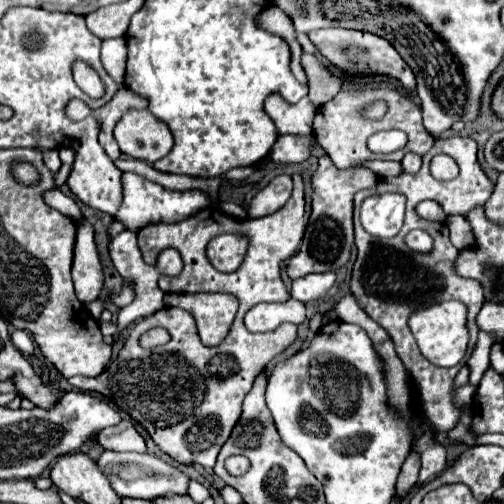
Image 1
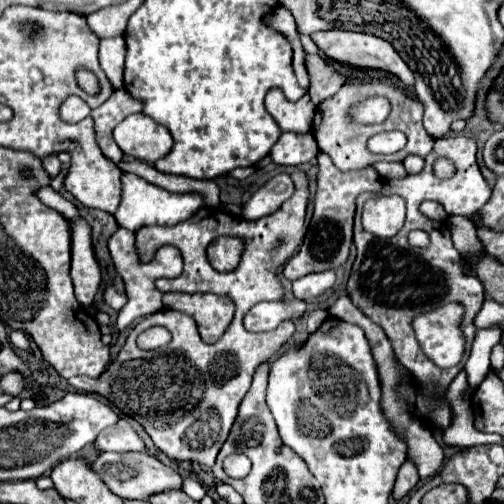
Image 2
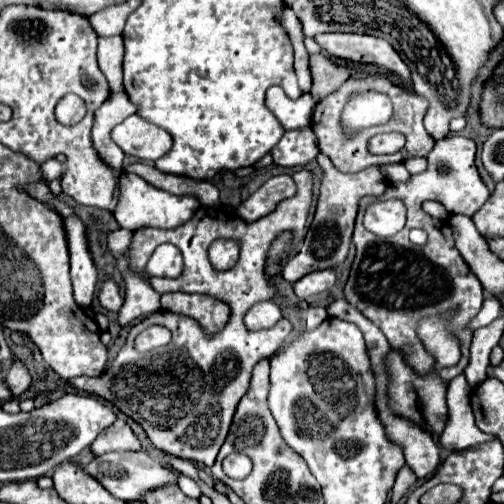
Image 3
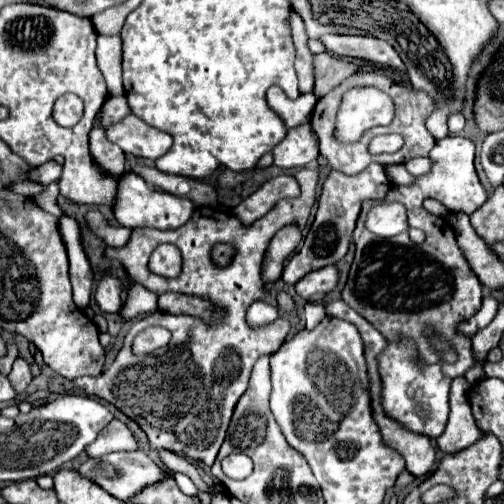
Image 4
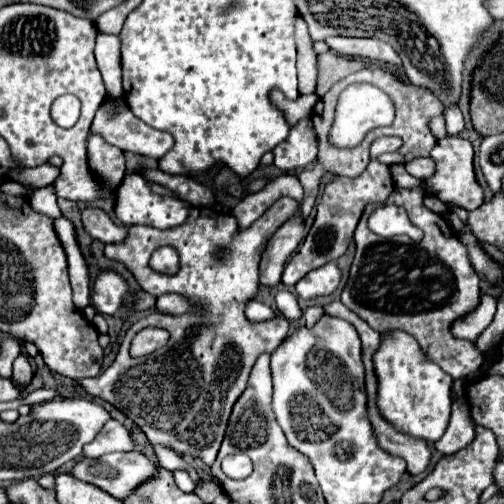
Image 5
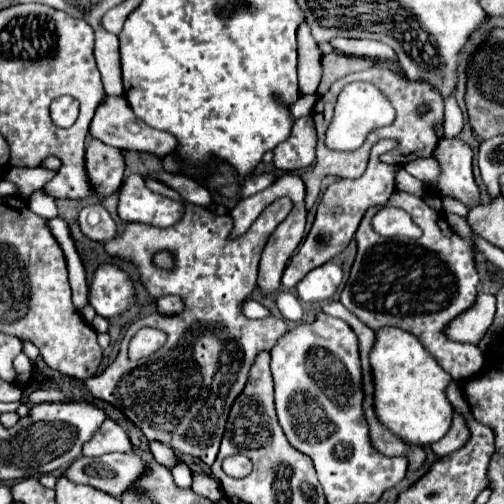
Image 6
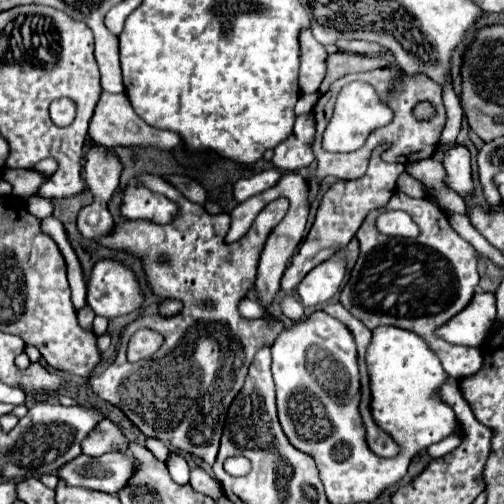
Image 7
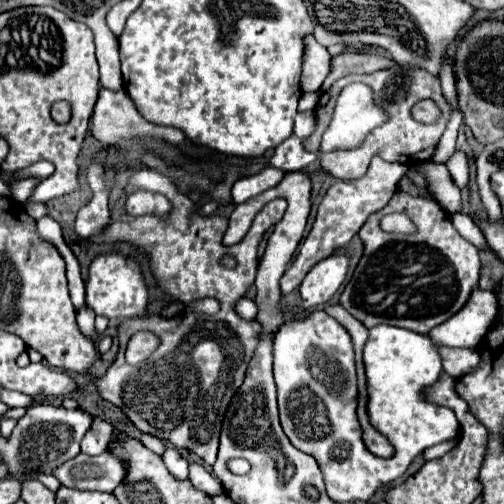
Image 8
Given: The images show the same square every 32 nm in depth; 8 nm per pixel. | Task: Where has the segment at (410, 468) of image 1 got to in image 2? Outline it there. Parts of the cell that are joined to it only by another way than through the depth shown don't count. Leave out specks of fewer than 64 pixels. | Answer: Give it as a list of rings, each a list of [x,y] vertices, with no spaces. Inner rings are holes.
[[[404,462],[402,468],[400,468],[400,472],[398,472],[396,486],[394,486],[392,491],[393,499],[398,502],[400,498],[404,498],[404,496],[412,490],[412,486],[414,486],[418,480],[420,480],[420,478],[418,478],[416,468],[414,468],[410,462]]]

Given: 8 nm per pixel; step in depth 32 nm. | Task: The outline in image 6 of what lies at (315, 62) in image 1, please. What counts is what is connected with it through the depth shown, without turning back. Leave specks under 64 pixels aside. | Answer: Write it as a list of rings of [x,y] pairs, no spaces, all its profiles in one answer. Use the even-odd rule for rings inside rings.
[[[324,54],[324,76],[318,88],[318,94],[326,94],[330,84],[336,82],[338,78],[344,78],[346,74],[352,72],[360,72],[360,70],[368,70],[372,66],[376,66],[380,60],[372,60],[372,58],[360,58],[360,56],[344,56],[344,54]]]

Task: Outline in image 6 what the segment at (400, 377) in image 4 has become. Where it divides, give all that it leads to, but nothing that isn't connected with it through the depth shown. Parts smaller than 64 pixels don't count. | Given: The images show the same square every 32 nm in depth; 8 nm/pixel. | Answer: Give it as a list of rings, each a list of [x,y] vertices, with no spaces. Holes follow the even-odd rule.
[[[400,328],[376,330],[376,340],[370,350],[370,366],[374,380],[374,408],[382,426],[398,436],[408,448],[428,448],[448,434],[454,408],[448,404],[444,388],[452,378],[414,334]]]

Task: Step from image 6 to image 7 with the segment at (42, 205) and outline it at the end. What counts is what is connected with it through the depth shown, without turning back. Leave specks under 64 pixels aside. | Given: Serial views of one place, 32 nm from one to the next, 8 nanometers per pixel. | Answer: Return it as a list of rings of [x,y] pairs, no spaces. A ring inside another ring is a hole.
[[[32,196],[32,198],[26,200],[26,208],[36,218],[44,218],[44,216],[52,214],[52,202],[50,200],[40,200],[36,196]]]

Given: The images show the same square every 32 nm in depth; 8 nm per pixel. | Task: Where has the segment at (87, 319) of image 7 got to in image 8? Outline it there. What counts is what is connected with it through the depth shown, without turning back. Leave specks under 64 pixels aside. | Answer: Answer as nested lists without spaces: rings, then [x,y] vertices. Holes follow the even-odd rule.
[[[84,306],[84,308],[78,310],[78,318],[76,320],[78,320],[80,332],[84,332],[86,338],[92,338],[96,342],[98,340],[98,332],[94,328],[94,312],[88,306]]]

